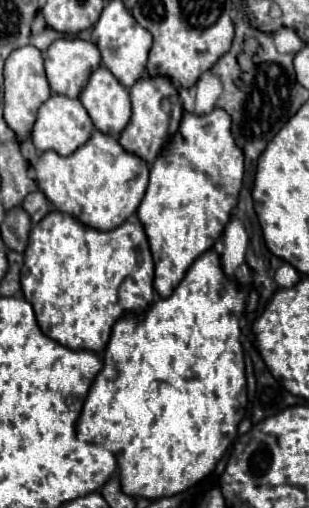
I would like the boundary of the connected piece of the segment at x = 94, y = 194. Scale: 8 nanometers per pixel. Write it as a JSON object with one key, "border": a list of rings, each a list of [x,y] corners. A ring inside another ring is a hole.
{"border":[[[93,131],[89,141],[67,157],[59,155],[55,151],[41,153],[39,161],[35,165],[35,171],[37,171],[39,187],[43,189],[45,197],[55,205],[57,211],[69,213],[75,219],[79,219],[81,223],[91,225],[99,231],[111,231],[111,229],[119,227],[121,223],[125,223],[129,219],[129,215],[133,215],[137,211],[137,207],[145,195],[147,181],[149,181],[149,165],[139,155],[127,153],[115,137],[105,135],[101,131]]]}

